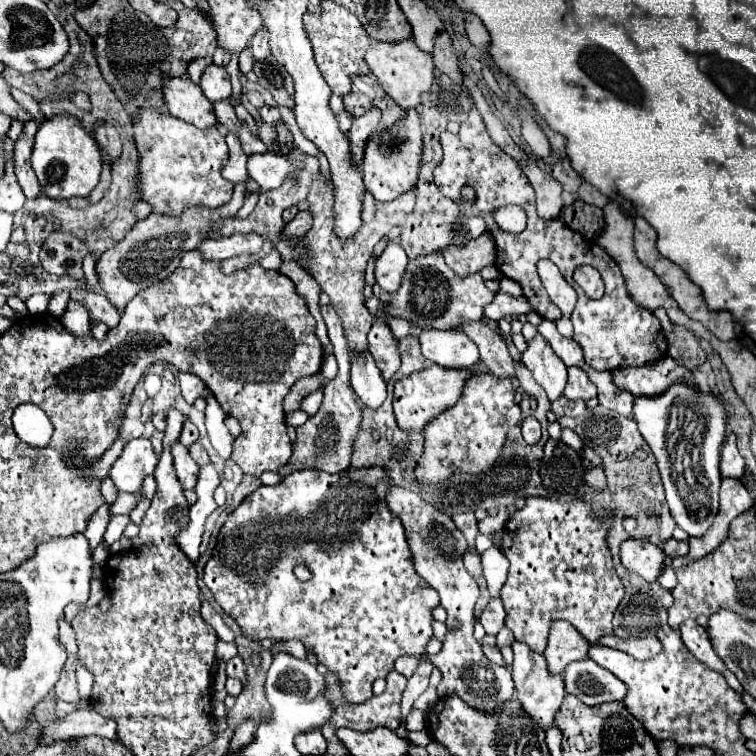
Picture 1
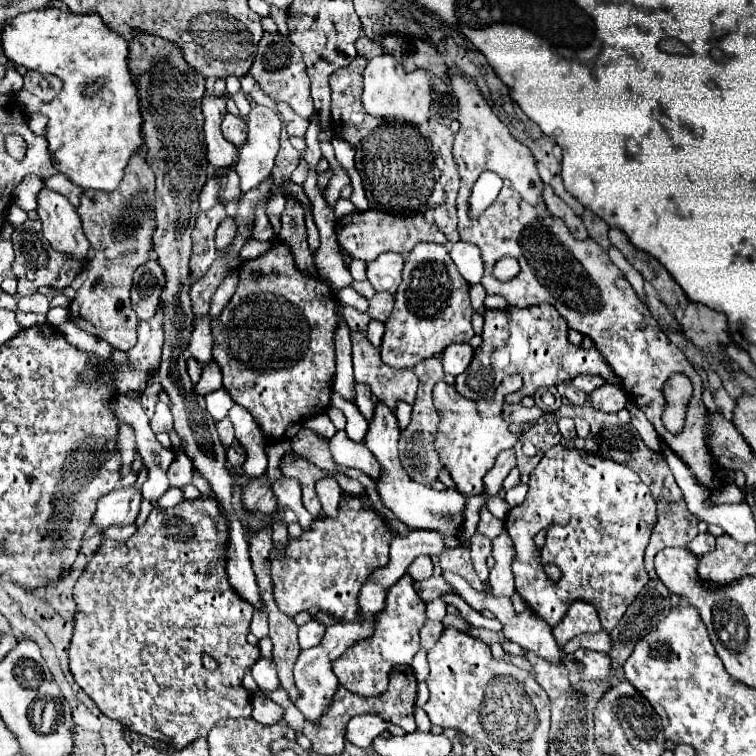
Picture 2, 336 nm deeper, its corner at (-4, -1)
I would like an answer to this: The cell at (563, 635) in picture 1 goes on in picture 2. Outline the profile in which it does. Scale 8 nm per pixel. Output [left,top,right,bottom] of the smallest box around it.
[553,601,601,647]

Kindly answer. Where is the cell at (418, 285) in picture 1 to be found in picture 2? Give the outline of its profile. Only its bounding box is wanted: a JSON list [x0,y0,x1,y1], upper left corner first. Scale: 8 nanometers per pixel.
[379,243,475,369]

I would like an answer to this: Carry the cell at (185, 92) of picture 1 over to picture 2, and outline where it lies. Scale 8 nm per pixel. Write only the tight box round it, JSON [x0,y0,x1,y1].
[221,115,247,147]

